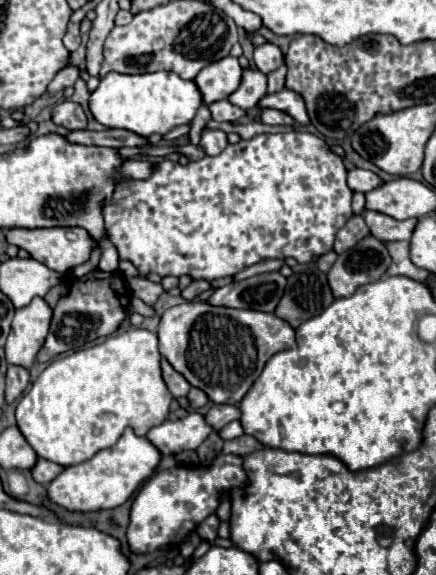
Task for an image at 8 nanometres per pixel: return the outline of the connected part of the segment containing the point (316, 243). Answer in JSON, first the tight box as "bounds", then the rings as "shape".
{"bounds":[102,131,352,281],"shape":[[[288,131],[288,133],[276,133],[276,135],[256,135],[248,141],[228,145],[220,155],[214,155],[214,157],[206,155],[200,161],[188,163],[188,165],[180,165],[180,163],[174,163],[168,159],[158,161],[154,173],[148,179],[126,177],[126,179],[116,181],[112,197],[104,199],[104,203],[102,203],[102,215],[104,215],[104,229],[108,235],[108,241],[116,247],[118,257],[124,261],[130,261],[140,271],[142,277],[146,277],[148,273],[158,273],[160,277],[190,275],[192,279],[214,281],[220,277],[230,277],[258,261],[264,261],[264,259],[294,257],[298,263],[310,263],[312,257],[320,257],[320,255],[332,251],[338,229],[344,227],[344,223],[352,217],[350,203],[352,203],[352,191],[346,185],[346,167],[344,167],[342,157],[336,155],[322,137],[316,137],[306,131]]]}

